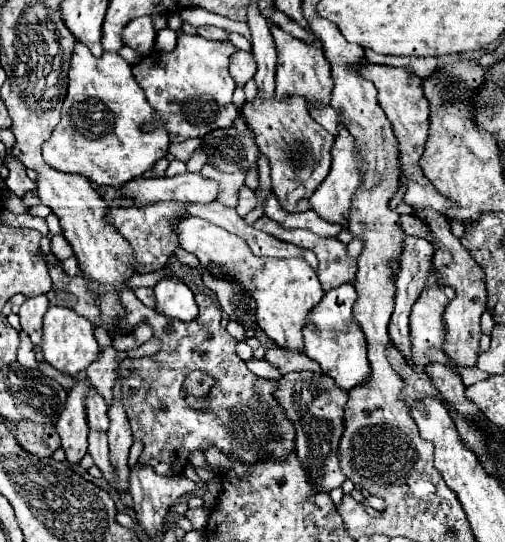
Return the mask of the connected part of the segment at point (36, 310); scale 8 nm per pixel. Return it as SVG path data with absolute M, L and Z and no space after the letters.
M35 295L35 297L27 297L19 311L23 331L27 331L31 341L39 347L41 347L41 319L47 313L47 309L49 309L47 295Z

